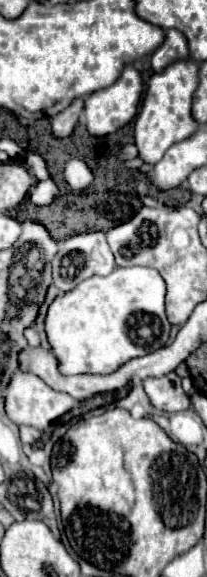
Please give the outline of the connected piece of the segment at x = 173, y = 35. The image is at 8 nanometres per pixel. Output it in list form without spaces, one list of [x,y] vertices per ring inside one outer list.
[[[165,30],[165,42],[153,52],[151,68],[153,72],[163,72],[169,64],[189,58],[191,54],[189,54],[187,38],[179,30]]]

